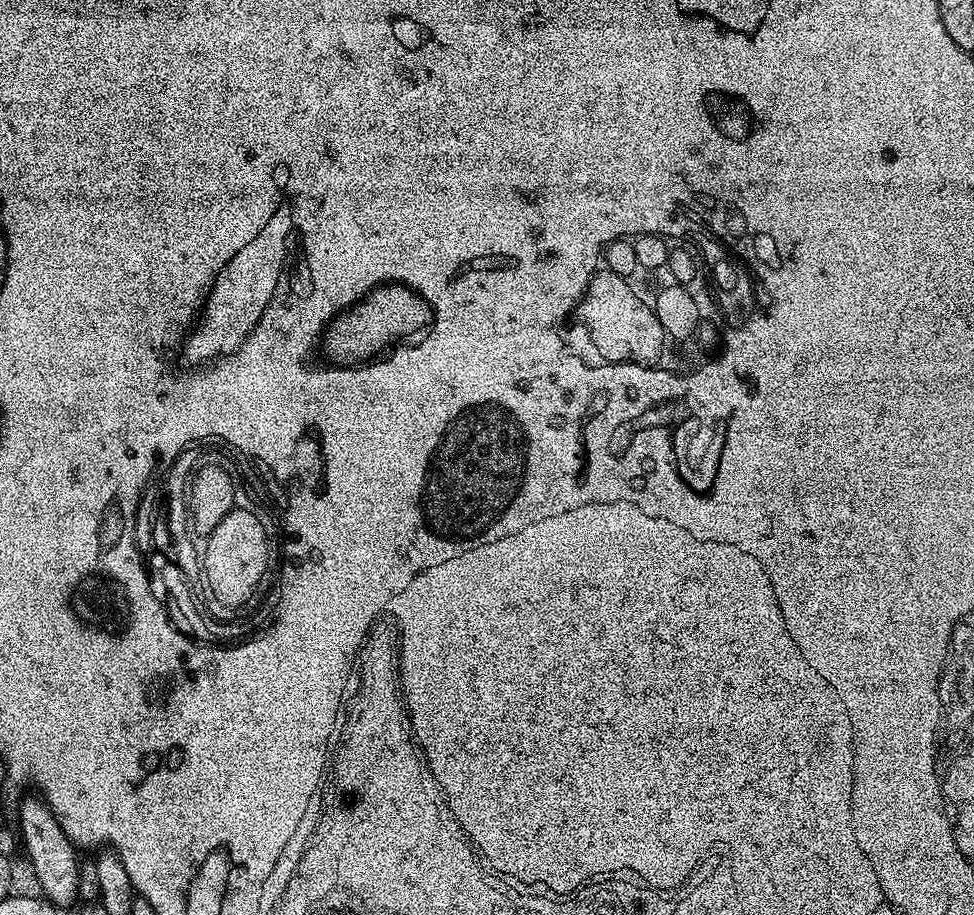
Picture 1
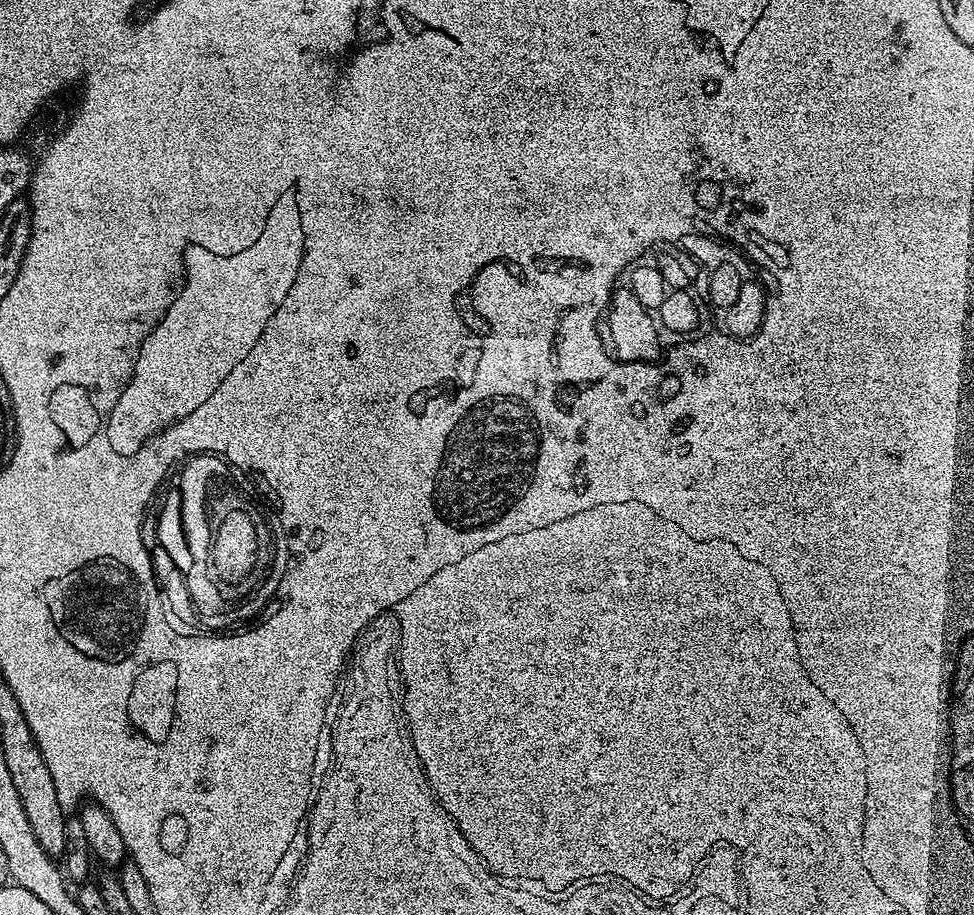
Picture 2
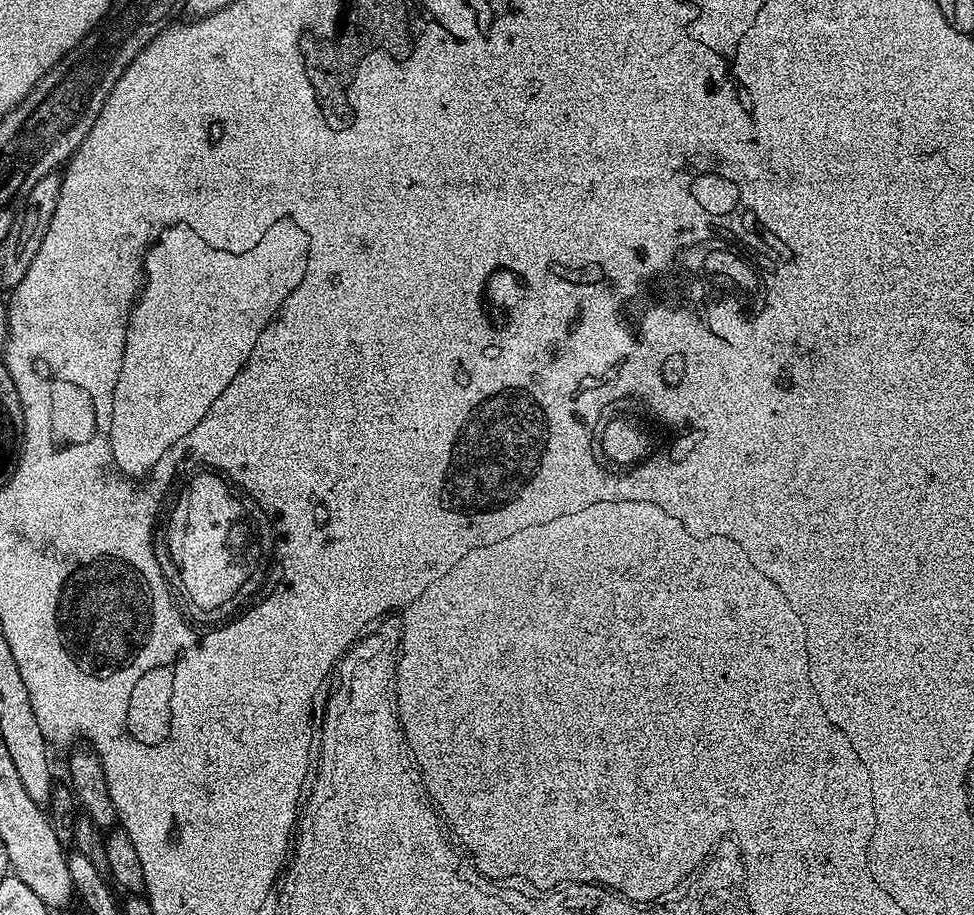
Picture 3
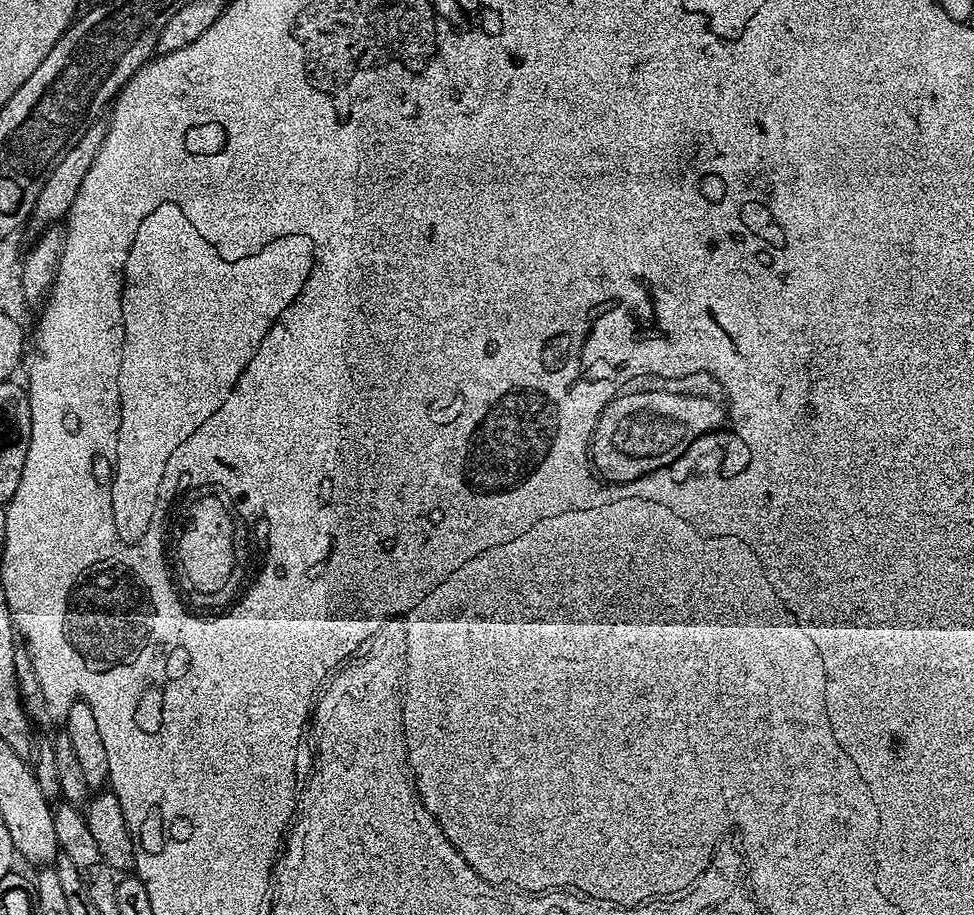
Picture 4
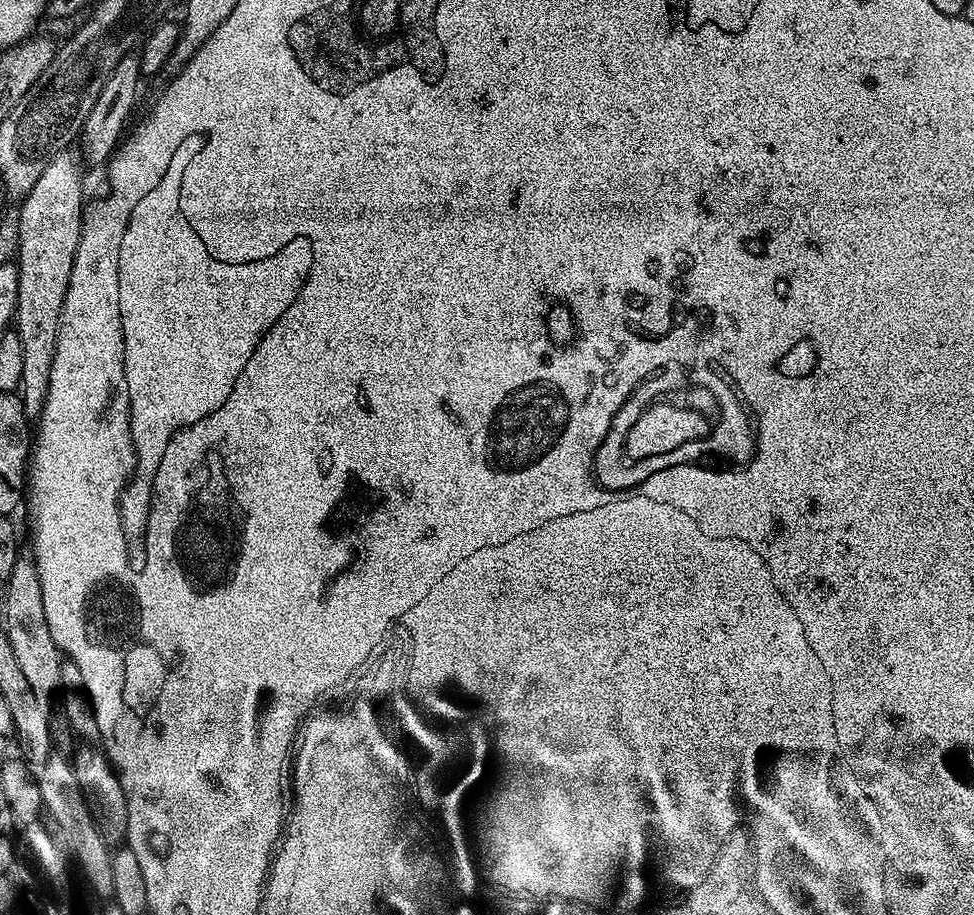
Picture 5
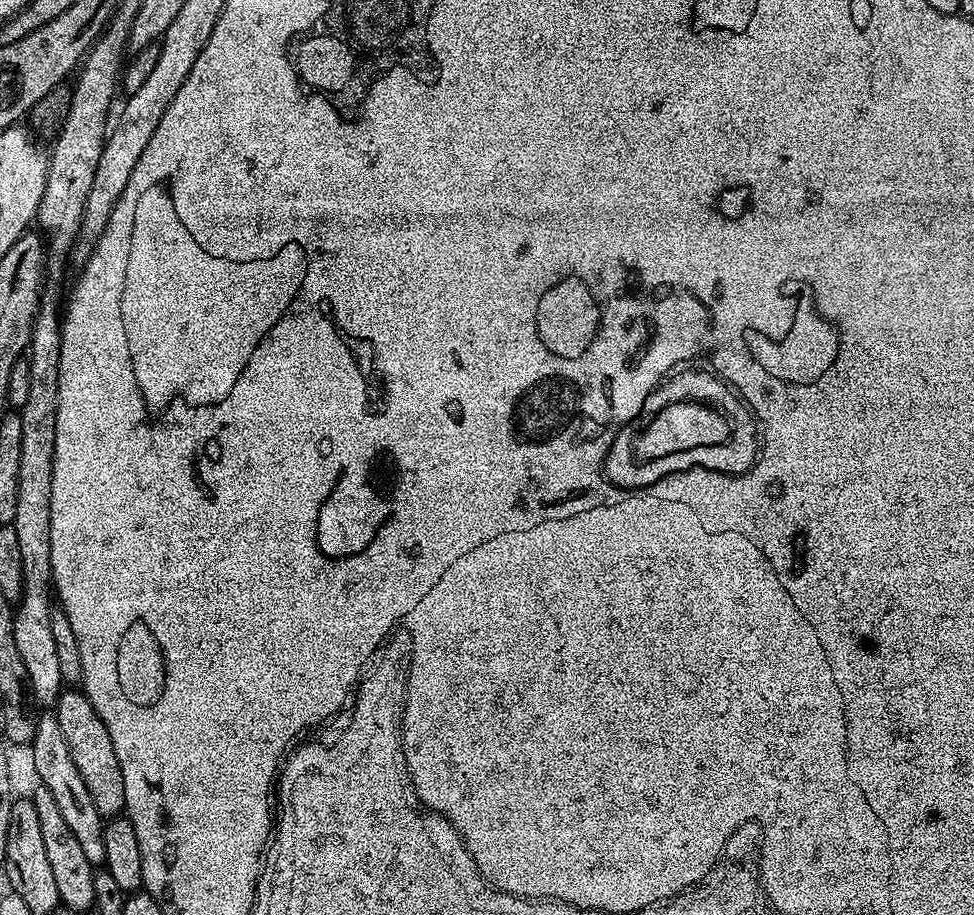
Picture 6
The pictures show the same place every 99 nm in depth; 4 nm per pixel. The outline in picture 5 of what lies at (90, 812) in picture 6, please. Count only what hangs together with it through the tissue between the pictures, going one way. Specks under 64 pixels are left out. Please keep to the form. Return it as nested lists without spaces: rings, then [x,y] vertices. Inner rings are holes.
[[[56,750],[53,751],[51,756],[46,758],[44,762],[39,764],[38,766],[38,771],[35,773],[36,777],[36,785],[38,786],[38,790],[40,791],[40,802],[43,808],[43,811],[52,818],[53,822],[57,824],[58,827],[60,827],[60,832],[59,835],[62,837],[64,835],[64,840],[66,843],[68,843],[68,848],[70,851],[72,851],[72,856],[74,859],[76,859],[76,864],[78,867],[80,867],[80,872],[79,875],[82,877],[83,883],[87,884],[89,888],[92,889],[93,893],[97,897],[103,898],[108,898],[111,897],[112,891],[114,890],[114,866],[112,865],[112,854],[113,854],[113,849],[110,847],[109,844],[107,844],[104,839],[102,838],[102,834],[98,834],[98,830],[94,826],[94,818],[90,814],[90,806],[86,806],[86,798],[82,798],[82,786],[78,786],[78,778],[76,777],[76,771],[72,769],[72,763],[69,760],[69,757],[65,755],[63,751]]]

